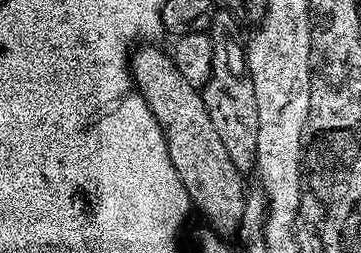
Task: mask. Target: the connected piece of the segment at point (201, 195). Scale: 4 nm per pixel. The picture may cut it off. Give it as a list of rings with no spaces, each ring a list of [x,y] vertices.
[[[152,43],[137,48],[130,57],[134,88],[164,131],[164,142],[174,163],[174,171],[182,179],[193,206],[209,221],[211,228],[221,235],[232,235],[240,228],[244,210],[245,174],[234,167],[226,143],[218,136],[214,122],[204,106],[201,90],[192,86],[176,70],[173,58]]]

